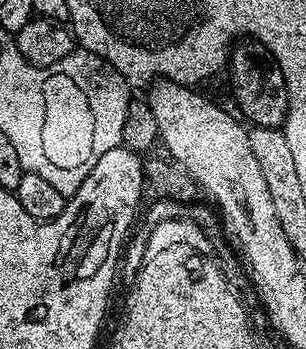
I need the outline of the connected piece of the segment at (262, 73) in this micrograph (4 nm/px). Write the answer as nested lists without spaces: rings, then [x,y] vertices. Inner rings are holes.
[[[256,40],[238,41],[229,55],[228,74],[229,82],[233,85],[233,98],[241,109],[240,117],[246,123],[263,128],[284,127],[289,107],[289,93],[285,77],[282,76],[281,69],[273,61],[266,46]]]

